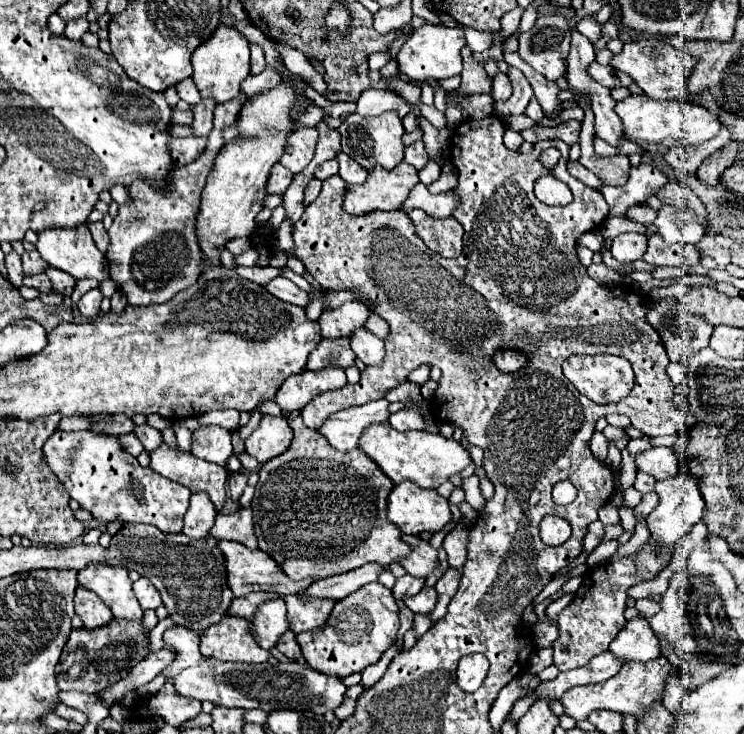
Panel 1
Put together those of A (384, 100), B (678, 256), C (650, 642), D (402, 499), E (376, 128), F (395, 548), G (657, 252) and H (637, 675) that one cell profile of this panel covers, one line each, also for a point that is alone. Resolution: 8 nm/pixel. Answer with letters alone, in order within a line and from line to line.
A
B G
C
D
E
F
H

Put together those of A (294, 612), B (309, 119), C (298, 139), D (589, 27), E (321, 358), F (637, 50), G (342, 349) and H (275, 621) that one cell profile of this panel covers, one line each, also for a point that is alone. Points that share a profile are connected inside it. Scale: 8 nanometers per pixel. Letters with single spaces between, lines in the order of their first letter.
A
B
C
D
E G
F
H

